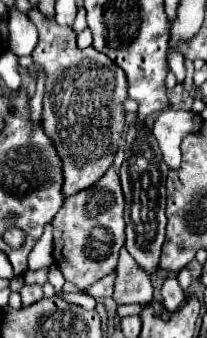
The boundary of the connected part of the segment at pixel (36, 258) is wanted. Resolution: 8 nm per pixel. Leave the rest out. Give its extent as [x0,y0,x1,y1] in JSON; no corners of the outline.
[28,225,53,270]

